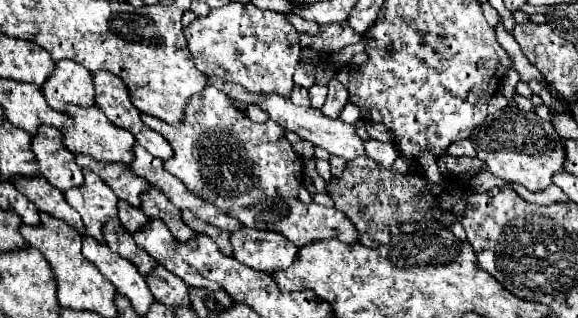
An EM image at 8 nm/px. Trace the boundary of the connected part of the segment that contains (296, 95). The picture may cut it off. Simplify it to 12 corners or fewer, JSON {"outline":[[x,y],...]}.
{"outline":[[293,86],[291,102],[309,106],[309,94],[301,86]]}

